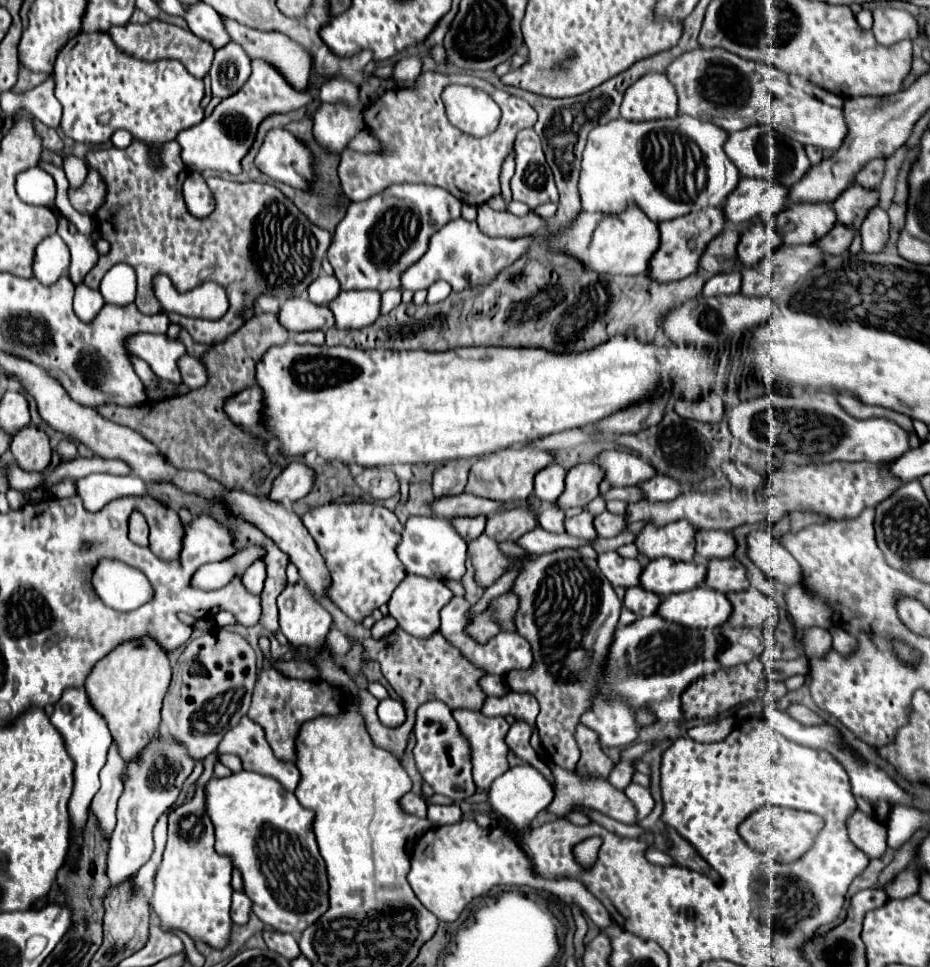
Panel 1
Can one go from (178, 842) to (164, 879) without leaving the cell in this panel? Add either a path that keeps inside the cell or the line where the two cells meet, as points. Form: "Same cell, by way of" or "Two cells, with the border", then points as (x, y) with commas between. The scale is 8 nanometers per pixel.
Same cell, by way of (175, 862)

